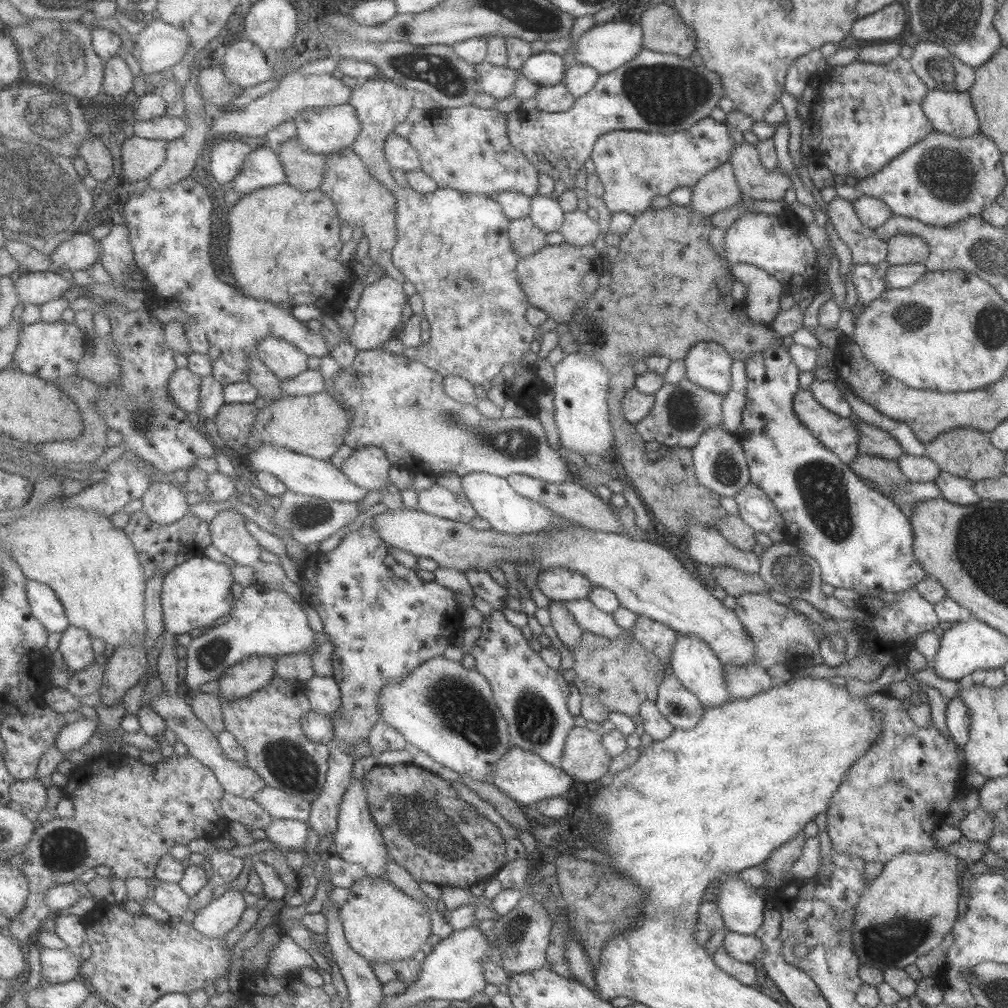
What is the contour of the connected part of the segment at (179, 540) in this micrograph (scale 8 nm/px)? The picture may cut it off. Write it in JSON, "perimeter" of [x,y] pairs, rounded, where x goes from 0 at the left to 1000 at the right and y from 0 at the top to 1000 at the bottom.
{"perimeter":[[[142,505],[131,509],[131,513],[123,525],[130,531],[134,543],[138,546],[148,577],[157,569],[169,569],[178,560],[187,555],[202,551],[202,546],[212,538],[210,528],[208,528],[208,519],[204,519],[189,509],[187,509],[177,519],[160,521],[151,516],[147,508]]]}

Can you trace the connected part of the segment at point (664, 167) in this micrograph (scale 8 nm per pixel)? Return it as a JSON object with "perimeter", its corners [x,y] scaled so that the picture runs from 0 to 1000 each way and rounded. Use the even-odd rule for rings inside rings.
{"perimeter":[[[700,117],[683,130],[667,134],[638,130],[607,130],[590,141],[587,159],[600,187],[598,198],[607,213],[621,210],[631,215],[643,208],[651,194],[665,194],[674,186],[688,186],[701,172],[723,160],[729,141],[718,121]]]}

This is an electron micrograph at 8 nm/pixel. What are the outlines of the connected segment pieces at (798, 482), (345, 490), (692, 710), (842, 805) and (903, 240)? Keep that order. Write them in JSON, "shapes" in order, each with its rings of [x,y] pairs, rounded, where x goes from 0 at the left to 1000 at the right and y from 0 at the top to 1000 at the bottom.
{"shapes":[[[[778,342],[763,343],[760,347],[747,351],[739,358],[740,370],[742,379],[740,382],[740,399],[736,410],[735,423],[728,431],[737,442],[741,461],[743,462],[743,477],[755,484],[763,495],[771,500],[772,508],[779,514],[779,528],[782,530],[779,536],[793,542],[800,550],[803,550],[814,562],[814,575],[826,582],[845,584],[851,587],[853,593],[871,592],[873,587],[890,587],[892,589],[907,584],[911,577],[920,572],[919,566],[908,557],[906,551],[906,536],[907,529],[904,518],[902,517],[901,508],[897,508],[883,492],[877,488],[871,488],[865,483],[862,483],[858,476],[853,474],[843,462],[833,456],[830,450],[821,446],[805,429],[796,421],[796,418],[791,414],[791,409],[788,407],[788,393],[794,386],[793,383],[793,365],[786,359],[783,352],[783,346]]],[[[260,440],[258,444],[247,449],[247,454],[255,467],[273,470],[286,481],[288,487],[296,490],[322,494],[329,498],[355,498],[360,497],[365,488],[369,487],[349,478],[339,464],[328,456],[312,454],[310,451],[300,450],[283,442]]],[[[669,669],[659,671],[650,697],[655,708],[668,719],[668,723],[689,722],[699,705],[699,700],[692,691],[679,683]]],[[[878,687],[867,688],[866,689],[861,690],[862,699],[866,702],[866,709],[873,713],[873,720],[875,720],[875,727],[871,731],[869,737],[865,737],[865,740],[861,743],[861,746],[854,750],[845,760],[840,764],[838,773],[833,777],[832,783],[829,785],[829,788],[824,792],[824,795],[821,798],[820,802],[820,824],[821,829],[824,831],[824,836],[826,843],[831,845],[838,845],[839,847],[846,847],[847,849],[852,849],[856,851],[859,856],[862,855],[873,855],[878,858],[882,853],[885,853],[890,847],[893,846],[913,846],[913,845],[925,845],[926,843],[936,843],[938,847],[943,847],[944,849],[949,849],[953,853],[956,853],[960,857],[965,857],[974,853],[973,851],[979,845],[985,845],[984,842],[980,841],[977,835],[968,835],[960,833],[960,831],[954,829],[951,833],[940,837],[939,839],[935,839],[931,836],[931,833],[927,830],[927,823],[931,822],[932,819],[936,816],[936,813],[938,811],[939,802],[944,796],[944,793],[947,791],[948,782],[950,782],[950,772],[952,772],[952,765],[954,764],[954,758],[950,752],[950,743],[952,739],[950,737],[941,736],[937,732],[933,724],[930,724],[927,720],[927,716],[923,713],[924,718],[920,722],[914,722],[909,720],[907,714],[903,713],[900,703],[895,701],[893,693],[885,691],[883,688]]],[[[886,232],[879,244],[883,263],[917,261],[923,253],[921,240],[906,232]]]]}

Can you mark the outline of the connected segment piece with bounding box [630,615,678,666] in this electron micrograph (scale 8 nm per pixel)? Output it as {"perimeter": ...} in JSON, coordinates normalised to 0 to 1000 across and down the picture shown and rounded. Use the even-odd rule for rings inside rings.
{"perimeter":[[[633,610],[633,615],[625,627],[635,640],[641,642],[642,645],[647,645],[665,661],[668,639],[673,635],[671,626],[645,613]]]}

